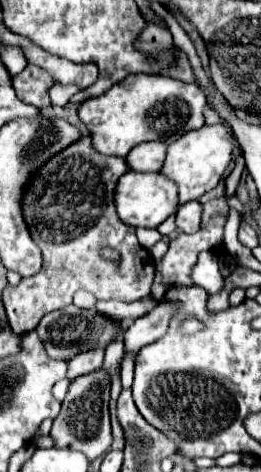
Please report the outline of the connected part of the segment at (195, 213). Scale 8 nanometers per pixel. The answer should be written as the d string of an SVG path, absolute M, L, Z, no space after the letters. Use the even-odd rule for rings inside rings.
M191 202L191 204L183 204L177 210L177 228L185 234L193 234L199 230L201 224L201 204L199 202Z

